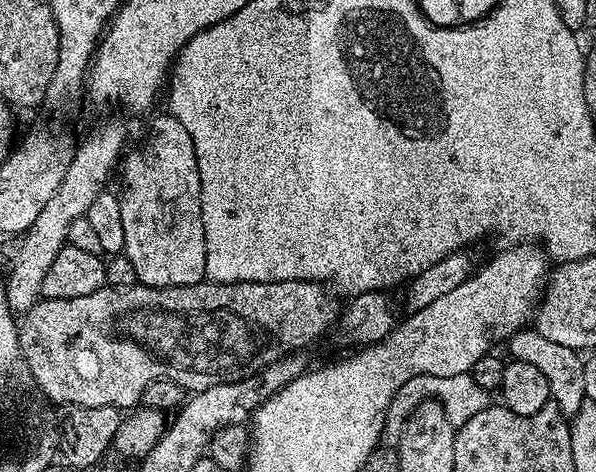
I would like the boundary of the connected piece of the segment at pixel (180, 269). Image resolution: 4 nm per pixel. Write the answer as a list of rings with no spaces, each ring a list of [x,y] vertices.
[[[163,113],[148,127],[148,136],[141,141],[140,147],[132,152],[129,150],[123,156],[124,163],[124,184],[118,187],[120,204],[122,205],[122,226],[126,232],[126,245],[122,254],[128,258],[130,265],[134,267],[137,280],[145,287],[183,287],[185,283],[199,283],[205,278],[206,269],[206,237],[202,229],[202,217],[200,216],[200,174],[198,173],[198,161],[194,153],[194,143],[190,133],[186,133],[186,127],[182,121],[178,121],[171,113]]]

